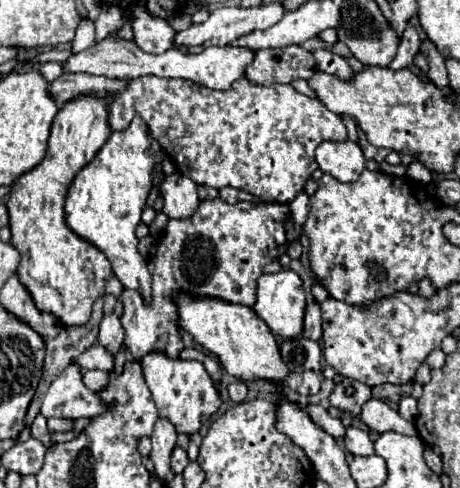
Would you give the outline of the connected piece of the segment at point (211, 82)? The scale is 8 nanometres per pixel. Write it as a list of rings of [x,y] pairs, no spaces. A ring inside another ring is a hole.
[[[104,38],[102,42],[96,42],[94,46],[78,54],[72,54],[62,66],[64,72],[86,72],[92,76],[106,76],[118,80],[134,80],[138,76],[148,76],[148,74],[164,78],[184,78],[214,90],[226,90],[234,80],[244,76],[244,70],[252,60],[254,60],[254,50],[242,46],[210,46],[200,54],[190,54],[190,52],[182,54],[178,48],[170,48],[164,54],[148,54],[142,52],[134,42]]]

